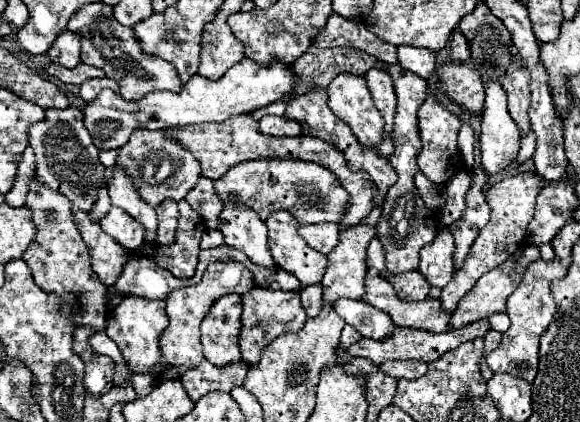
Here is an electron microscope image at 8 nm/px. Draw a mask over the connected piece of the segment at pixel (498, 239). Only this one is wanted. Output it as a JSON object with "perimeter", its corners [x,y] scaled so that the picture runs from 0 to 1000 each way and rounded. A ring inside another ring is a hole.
{"perimeter":[[[895,412],[888,422],[871,422],[860,436],[853,436],[850,445],[840,450],[840,483],[847,488],[847,517],[836,531],[836,540],[829,540],[826,559],[819,564],[802,626],[795,640],[784,645],[784,654],[778,659],[778,668],[764,682],[760,692],[760,730],[774,744],[784,739],[788,716],[819,678],[819,668],[843,640],[857,635],[860,626],[867,626],[902,573],[905,555],[909,555],[909,531],[919,517],[922,502],[922,469],[933,450],[933,422],[926,422],[922,412]]]}

